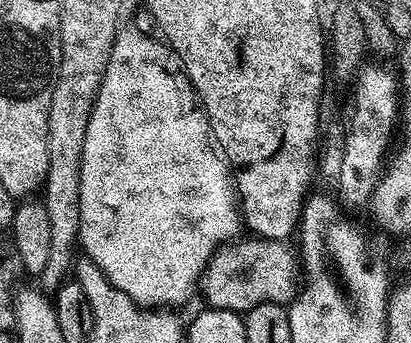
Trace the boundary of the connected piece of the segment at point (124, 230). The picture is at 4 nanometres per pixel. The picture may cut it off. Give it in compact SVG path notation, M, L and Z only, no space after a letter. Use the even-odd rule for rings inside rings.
M127 29L120 30L115 36L113 53L109 57L109 65L105 69L105 77L97 93L93 113L89 117L89 129L85 129L85 145L81 157L81 205L79 206L81 225L77 243L82 254L94 261L97 269L105 273L107 280L117 289L121 289L121 293L128 295L140 307L179 309L191 294L196 294L211 255L217 248L236 238L237 192L229 164L223 158L215 137L211 134L207 114L204 113L195 92L191 90L191 82L183 74L180 64L173 61L172 52L162 42L159 43L154 43L149 36L142 35L139 31L127 31Z

